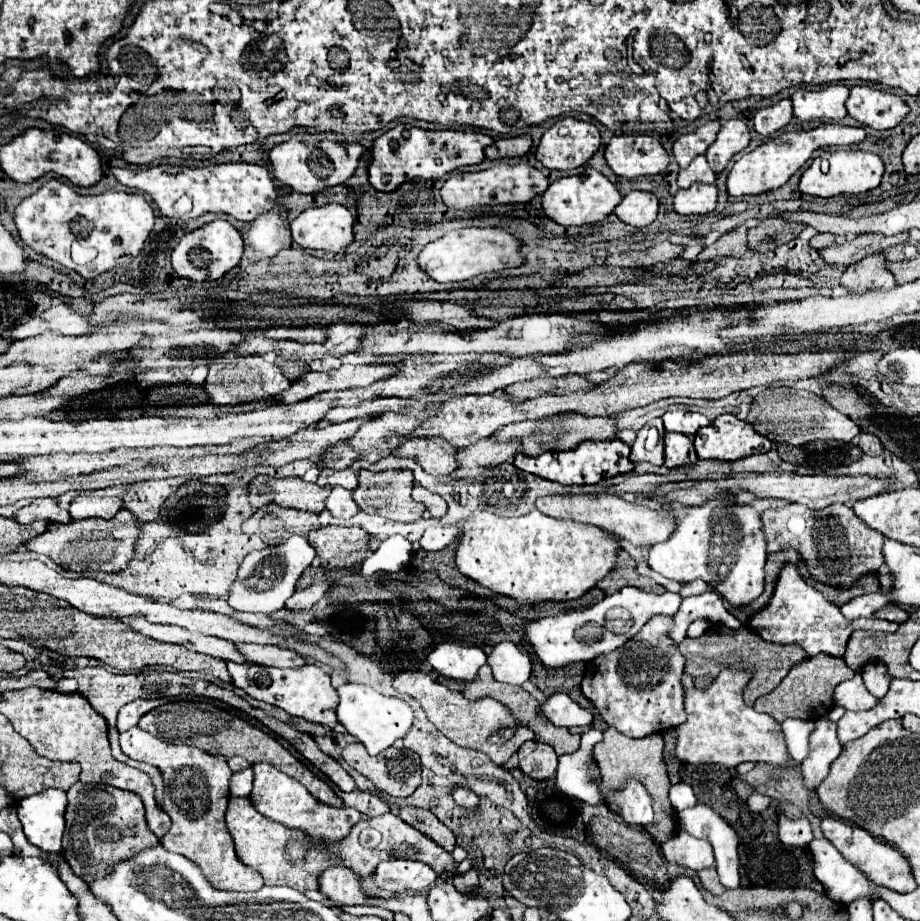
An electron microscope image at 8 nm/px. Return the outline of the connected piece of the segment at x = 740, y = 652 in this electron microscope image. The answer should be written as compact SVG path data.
M712 625L702 637L696 637L696 639L686 637L678 647L680 647L680 651L686 657L686 673L694 675L694 677L700 677L700 675L716 677L718 667L724 667L724 665L754 669L754 677L744 689L744 701L748 705L754 705L756 697L770 693L786 677L786 673L794 665L798 665L798 663L808 659L808 653L798 643L778 645L778 643L764 641L762 637L758 637L758 633L754 633L750 629L730 631L726 627L718 629L718 625Z

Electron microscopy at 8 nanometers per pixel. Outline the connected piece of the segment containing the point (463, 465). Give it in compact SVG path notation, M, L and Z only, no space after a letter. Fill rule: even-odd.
M484 437L474 445L468 445L458 451L458 469L452 479L466 479L476 477L476 471L484 467L494 467L504 461L512 461L514 455L520 451L520 441L496 441L494 437Z

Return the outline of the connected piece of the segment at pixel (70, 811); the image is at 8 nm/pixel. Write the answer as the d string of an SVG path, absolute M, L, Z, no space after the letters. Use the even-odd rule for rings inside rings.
M74 783L68 789L62 855L70 869L74 871L74 875L80 877L84 883L92 885L94 881L108 877L116 863L126 861L132 855L158 843L160 841L146 825L144 805L134 793L116 787L84 783Z

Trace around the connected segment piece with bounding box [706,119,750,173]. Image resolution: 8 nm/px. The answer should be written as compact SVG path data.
M730 119L722 123L716 141L708 147L706 159L714 173L724 171L728 161L750 143L750 131L744 119Z

